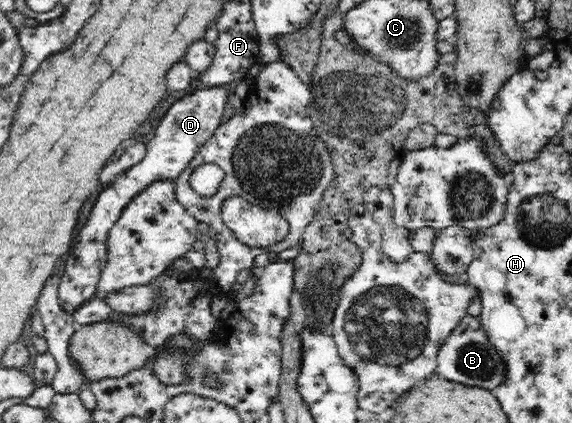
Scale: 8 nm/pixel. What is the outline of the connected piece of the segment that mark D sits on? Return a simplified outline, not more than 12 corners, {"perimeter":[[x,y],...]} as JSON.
{"perimeter":[[238,82],[200,87],[155,124],[146,155],[102,188],[63,264],[64,311],[96,296],[132,197],[173,181],[221,124]]}

